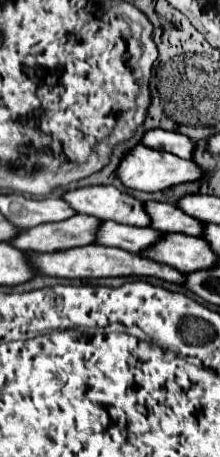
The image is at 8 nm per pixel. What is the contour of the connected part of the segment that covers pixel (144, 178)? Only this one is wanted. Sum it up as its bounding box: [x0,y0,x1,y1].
[117,145,201,191]

